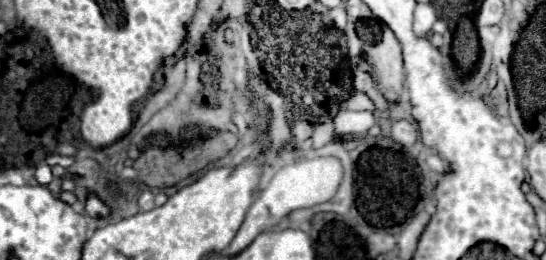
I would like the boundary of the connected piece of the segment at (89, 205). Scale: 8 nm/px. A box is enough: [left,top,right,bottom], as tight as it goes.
[86,196,110,218]

